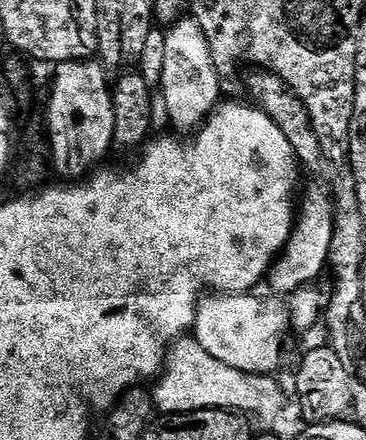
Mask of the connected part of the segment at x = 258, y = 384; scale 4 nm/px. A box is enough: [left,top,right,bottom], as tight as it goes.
[152,336,286,422]

